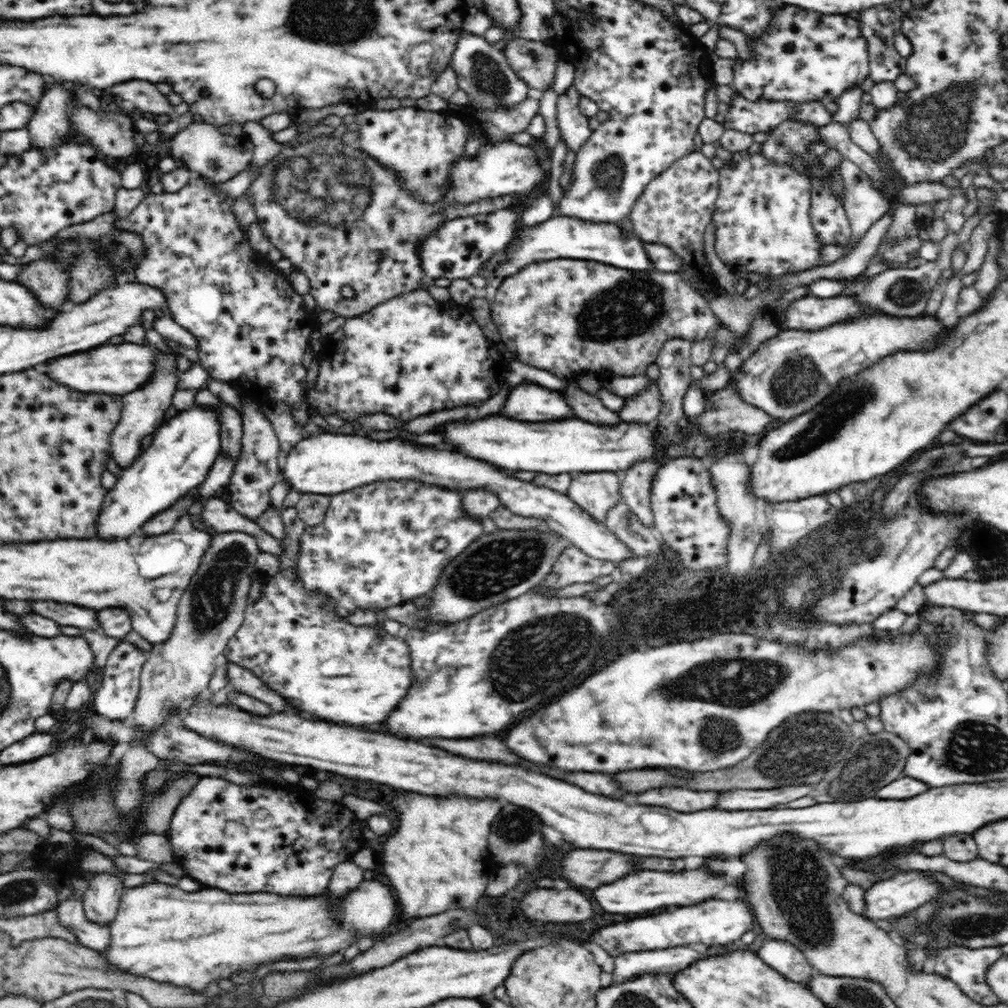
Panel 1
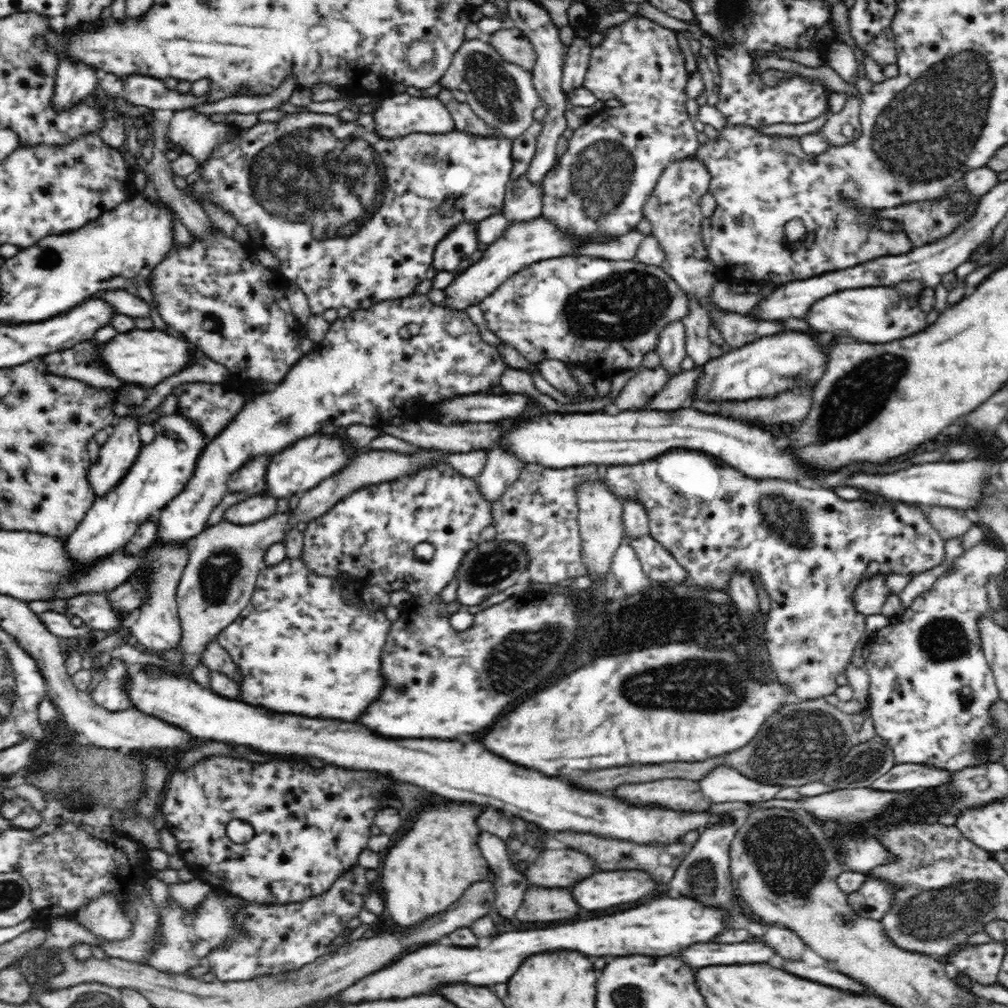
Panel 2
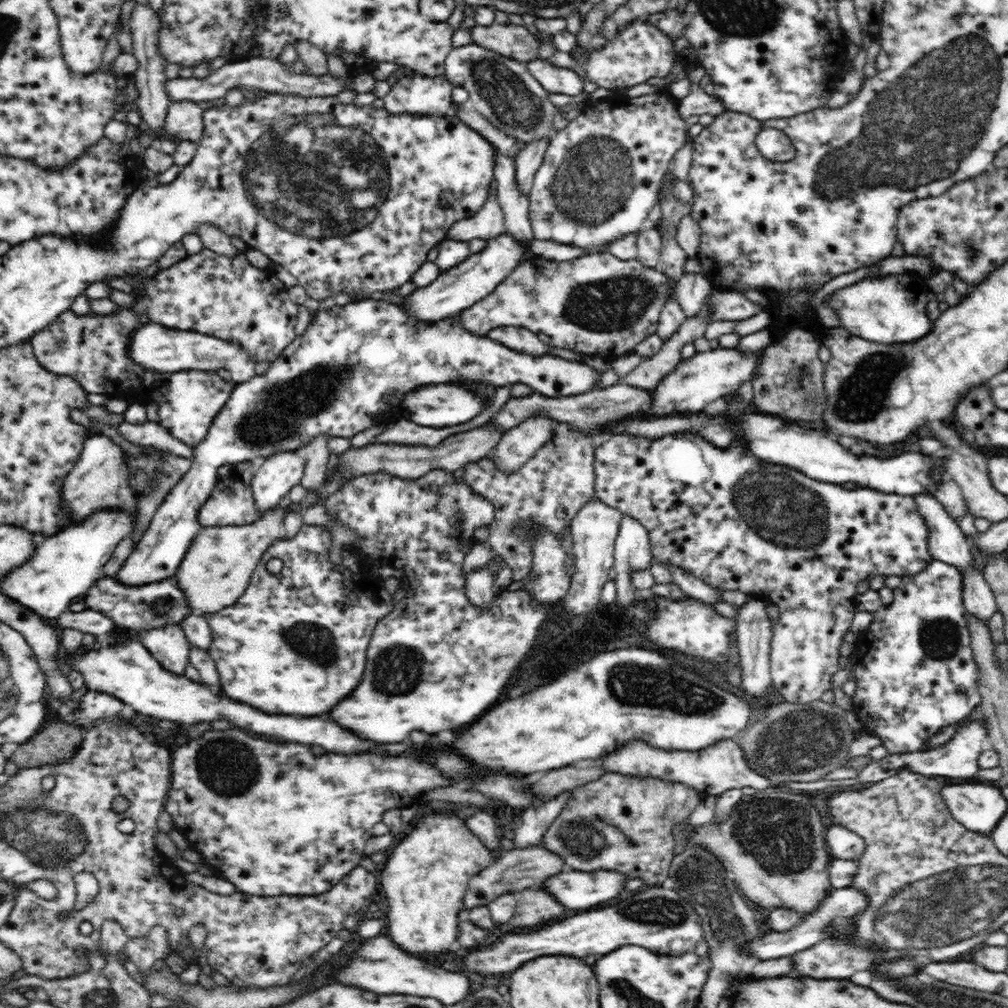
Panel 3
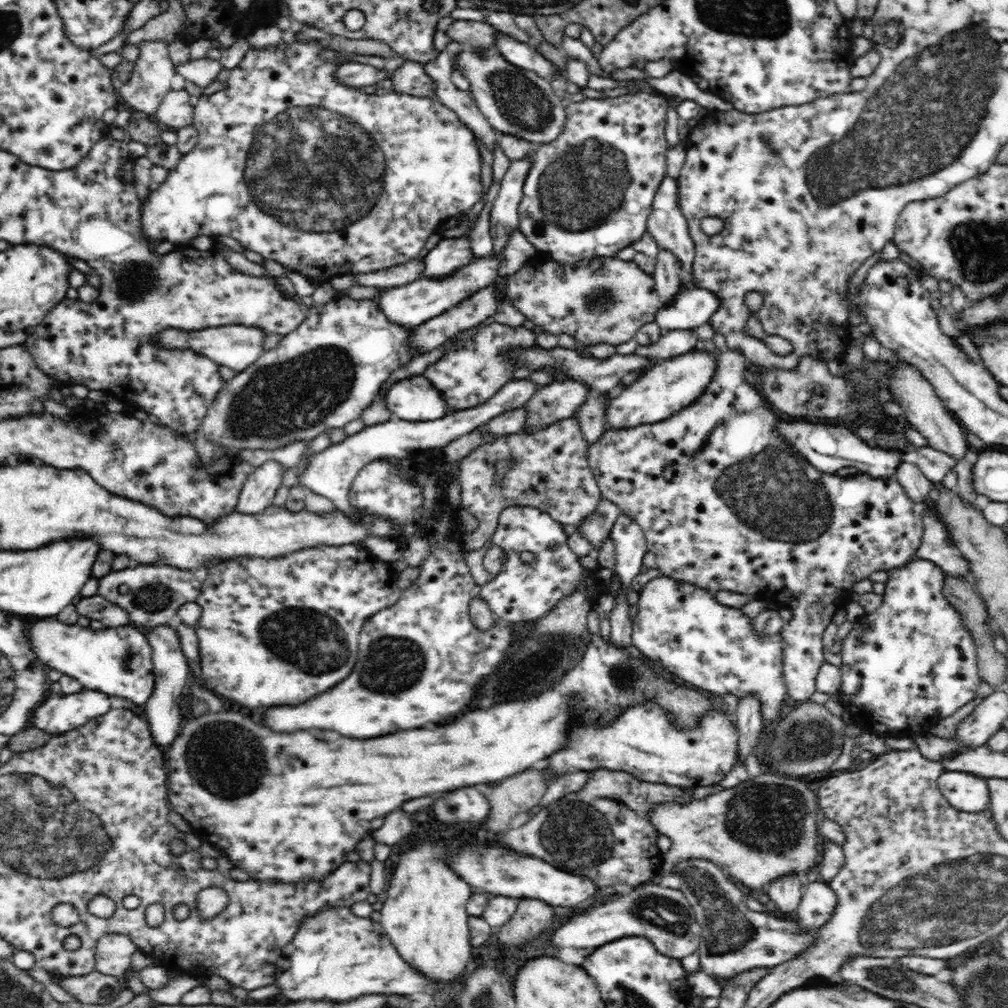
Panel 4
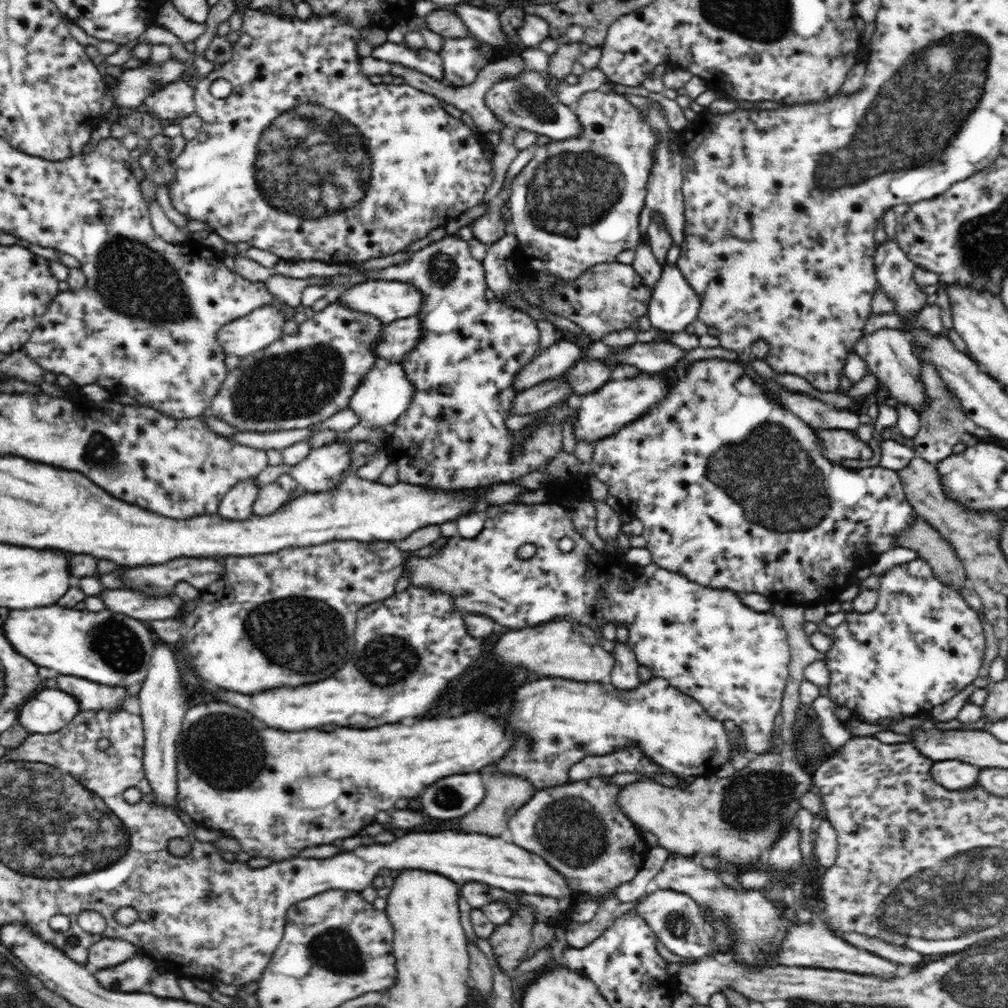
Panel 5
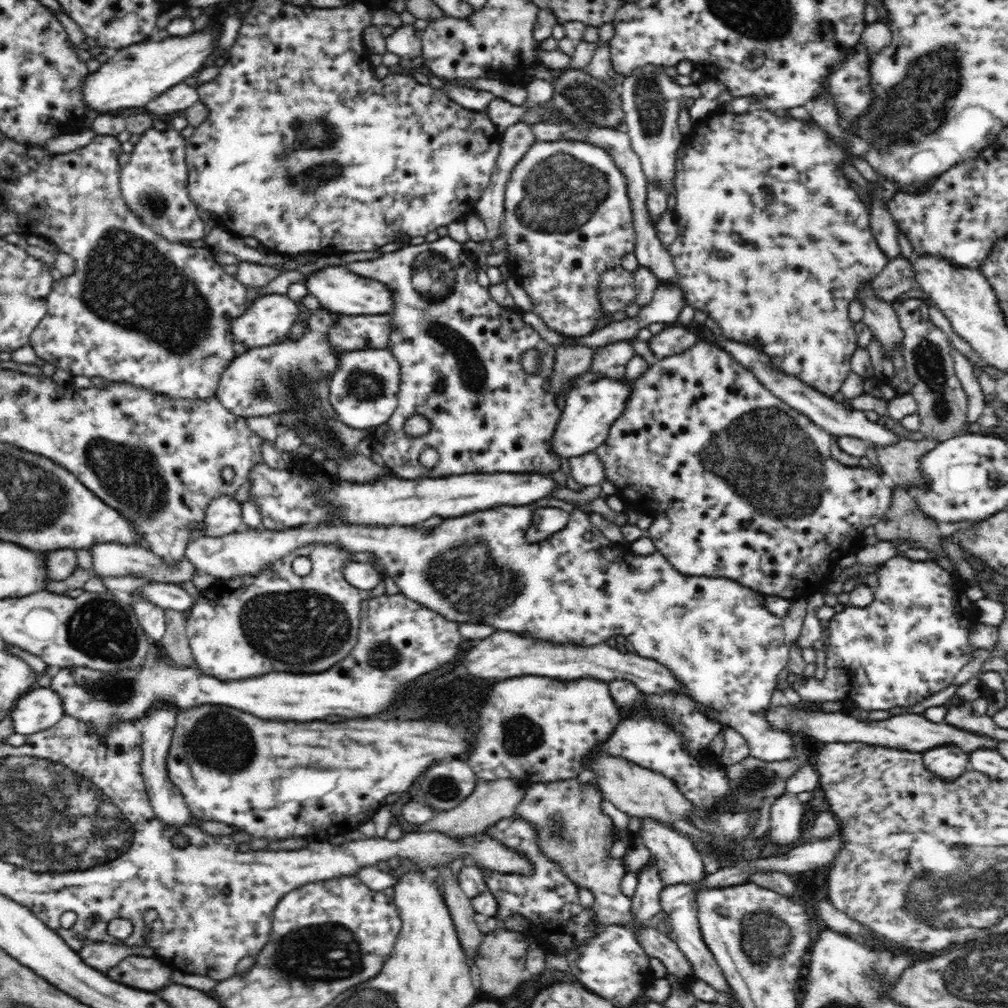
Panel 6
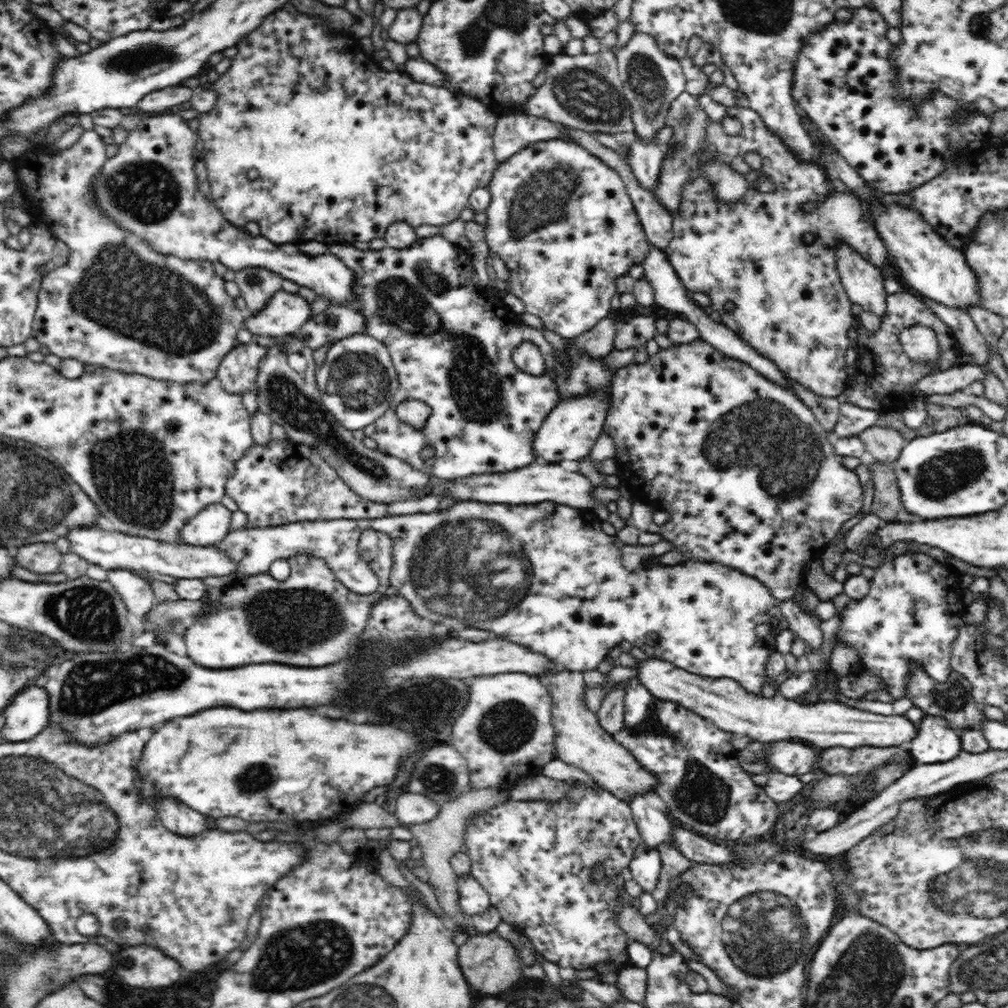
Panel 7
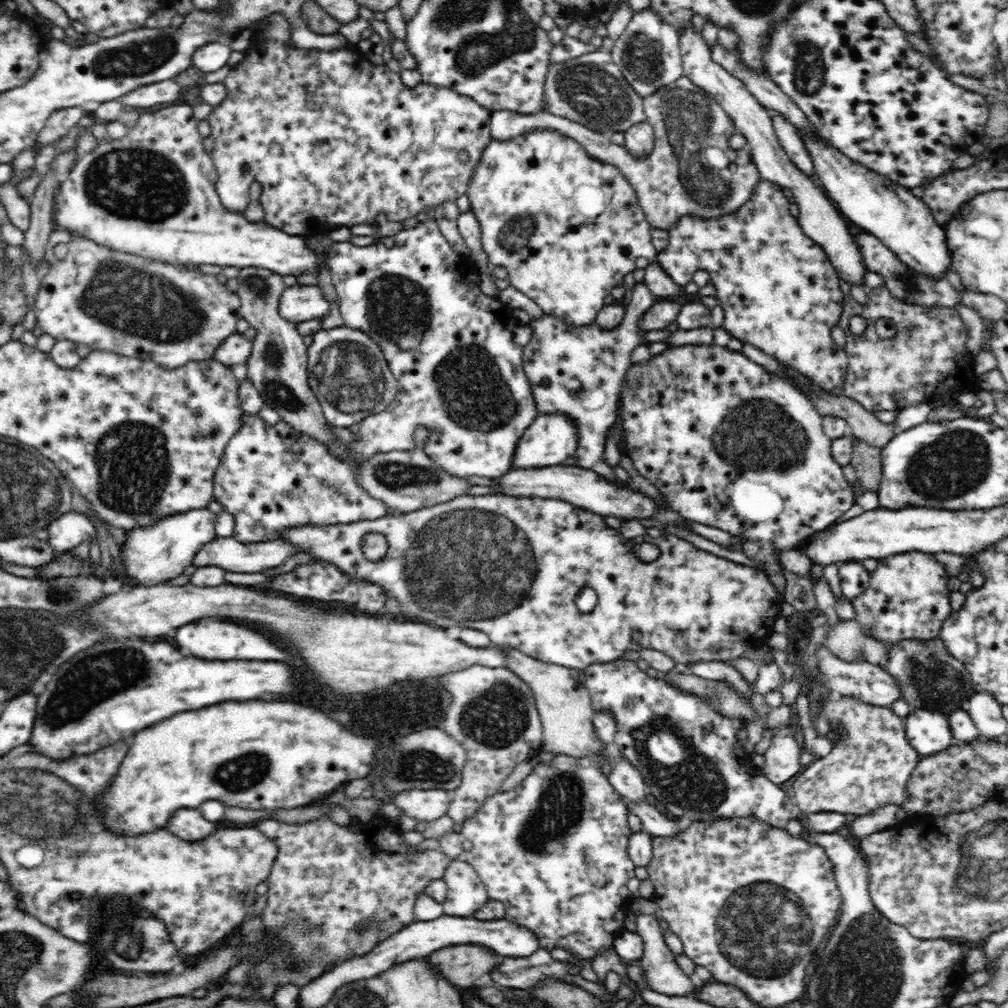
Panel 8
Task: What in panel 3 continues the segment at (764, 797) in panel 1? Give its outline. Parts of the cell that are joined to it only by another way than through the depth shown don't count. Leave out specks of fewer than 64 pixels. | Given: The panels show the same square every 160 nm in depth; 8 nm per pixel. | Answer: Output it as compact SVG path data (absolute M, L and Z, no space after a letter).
M722 738L720 742L702 748L700 751L676 751L660 752L653 746L648 746L644 742L630 742L618 748L620 752L614 752L612 756L604 758L602 762L594 762L612 773L622 773L633 777L662 779L673 783L682 783L695 788L702 796L720 796L726 790L732 788L746 788L751 786L756 790L766 790L773 786L773 782L768 780L761 773L756 772L746 761L744 750L736 744L735 739Z

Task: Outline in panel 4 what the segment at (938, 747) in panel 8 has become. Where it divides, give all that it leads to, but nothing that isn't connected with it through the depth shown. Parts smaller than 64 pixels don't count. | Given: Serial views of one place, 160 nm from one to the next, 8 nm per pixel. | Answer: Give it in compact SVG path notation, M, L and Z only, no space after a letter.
M944 770L937 784L945 799L960 812L982 812L989 808L985 778L970 772Z

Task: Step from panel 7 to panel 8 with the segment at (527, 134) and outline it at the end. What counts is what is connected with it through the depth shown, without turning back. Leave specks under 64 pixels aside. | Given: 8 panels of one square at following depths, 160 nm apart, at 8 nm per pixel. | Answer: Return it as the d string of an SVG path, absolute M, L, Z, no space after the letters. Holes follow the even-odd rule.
M682 76L648 98L642 98L642 102L656 135L653 152L644 159L634 159L626 146L614 144L609 135L546 110L529 115L508 109L490 111L491 139L510 141L532 130L557 130L564 137L574 139L591 158L616 166L621 171L634 187L640 207L654 228L668 230L684 216L722 218L736 212L752 198L752 191L762 178L751 158L750 148L730 148L729 141L736 130L735 124L706 91ZM711 145L722 150L722 170L711 166L706 158L706 150Z

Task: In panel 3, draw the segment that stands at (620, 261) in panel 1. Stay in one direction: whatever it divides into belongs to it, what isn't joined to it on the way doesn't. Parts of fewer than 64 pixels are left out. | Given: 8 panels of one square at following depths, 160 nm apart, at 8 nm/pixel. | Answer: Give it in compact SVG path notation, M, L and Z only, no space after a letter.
M504 233L498 235L496 238L487 241L486 247L478 253L470 255L464 262L458 264L454 268L444 271L440 277L429 286L424 288L418 287L412 294L406 296L405 304L400 304L402 307L408 309L408 313L415 318L415 320L437 321L460 314L462 310L470 308L472 304L476 304L478 300L486 298L496 287L498 287L510 274L519 266L520 263L529 258L529 244L528 246L520 241L516 241L512 235Z

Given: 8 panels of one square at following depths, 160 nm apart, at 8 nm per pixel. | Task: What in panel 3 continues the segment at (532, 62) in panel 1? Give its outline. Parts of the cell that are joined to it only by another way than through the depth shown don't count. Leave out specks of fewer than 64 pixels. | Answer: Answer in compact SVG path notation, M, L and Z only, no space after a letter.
M475 25L471 39L477 45L496 51L521 63L537 58L539 42L524 25Z

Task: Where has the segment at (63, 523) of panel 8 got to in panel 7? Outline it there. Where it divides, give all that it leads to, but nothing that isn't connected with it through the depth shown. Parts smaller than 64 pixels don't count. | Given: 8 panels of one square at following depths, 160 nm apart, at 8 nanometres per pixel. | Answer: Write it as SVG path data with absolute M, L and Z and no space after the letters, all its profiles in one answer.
M97 526L72 528L68 530L66 538L71 542L71 552L78 554L90 564L100 566L105 571L121 568L138 574L140 570L146 570L146 572L156 572L156 574L179 579L221 577L237 572L235 562L215 545L208 547L175 545L150 538L128 536L120 531L106 531Z

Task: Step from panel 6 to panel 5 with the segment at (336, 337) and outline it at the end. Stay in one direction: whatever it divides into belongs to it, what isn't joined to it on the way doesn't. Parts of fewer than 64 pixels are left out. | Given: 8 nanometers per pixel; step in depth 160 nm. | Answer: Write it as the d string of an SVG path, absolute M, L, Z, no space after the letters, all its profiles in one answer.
M418 317L402 318L394 320L390 324L382 324L382 338L376 346L376 355L381 361L386 360L400 363L406 356L406 352L414 350L420 342L422 327Z

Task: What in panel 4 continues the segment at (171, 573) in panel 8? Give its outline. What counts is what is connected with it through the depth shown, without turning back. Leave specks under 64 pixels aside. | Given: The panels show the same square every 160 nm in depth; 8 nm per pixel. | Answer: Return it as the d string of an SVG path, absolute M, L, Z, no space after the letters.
M267 460L255 467L240 490L236 511L252 515L272 506L276 490L282 486L286 469L287 467L275 460Z

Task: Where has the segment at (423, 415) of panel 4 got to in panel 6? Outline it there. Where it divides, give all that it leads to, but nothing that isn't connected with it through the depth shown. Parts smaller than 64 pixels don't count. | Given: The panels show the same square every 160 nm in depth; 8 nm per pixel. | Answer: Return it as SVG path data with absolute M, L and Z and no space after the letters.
M389 349L346 350L338 356L338 370L329 382L329 401L342 423L353 429L373 430L391 420L398 404L400 363Z

